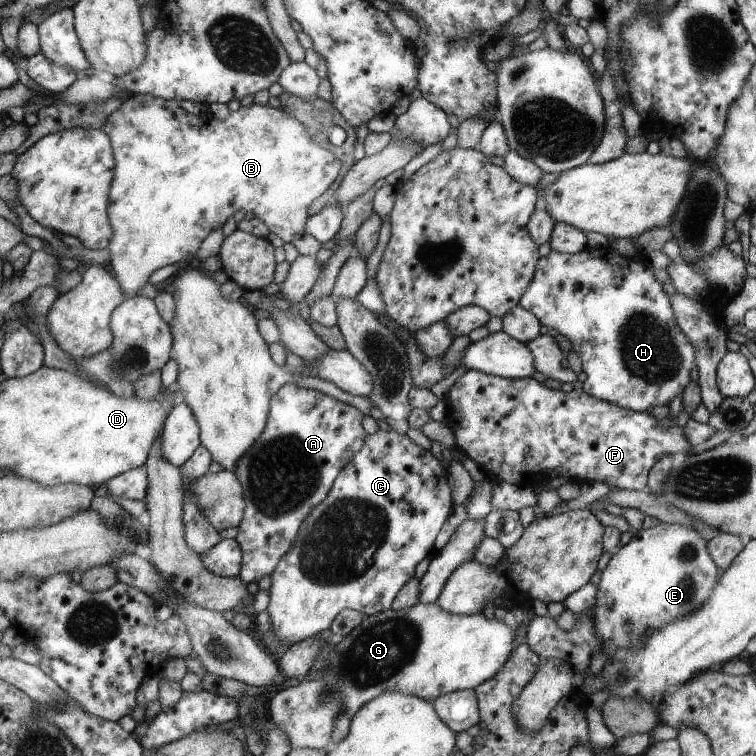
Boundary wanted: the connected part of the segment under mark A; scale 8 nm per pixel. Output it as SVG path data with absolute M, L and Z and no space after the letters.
M286 383L280 387L280 390L274 394L272 402L269 404L269 413L267 418L267 428L260 436L260 440L256 442L247 452L246 455L240 458L240 464L237 464L237 468L234 472L237 474L238 480L242 483L243 495L245 500L245 509L242 522L237 526L238 533L235 538L240 544L243 551L242 567L239 572L239 576L247 585L252 582L258 583L263 576L272 574L272 571L276 568L280 558L284 556L285 552L289 552L292 542L298 534L298 530L301 530L301 524L304 519L312 512L312 509L318 504L322 503L326 495L330 492L330 489L334 486L335 480L340 476L344 467L351 462L352 458L356 456L357 452L363 448L363 444L367 438L367 432L365 431L363 420L365 415L356 409L356 407L343 403L332 396L326 395L321 391L303 388L296 383Z

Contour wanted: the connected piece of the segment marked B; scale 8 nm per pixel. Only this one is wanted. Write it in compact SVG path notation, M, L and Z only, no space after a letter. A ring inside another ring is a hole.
M138 93L137 95L132 94L130 98L126 99L120 105L120 108L106 119L101 129L111 137L111 145L115 155L115 178L114 182L110 184L111 192L108 208L109 220L113 226L113 239L108 246L111 254L109 261L112 270L116 272L115 279L119 281L126 299L138 295L138 290L146 286L148 278L158 268L196 254L202 240L208 236L209 232L222 229L226 220L240 208L246 210L247 216L260 218L264 224L267 224L272 233L277 234L283 244L287 242L294 244L300 255L316 257L318 250L323 247L322 243L316 240L316 237L310 236L307 232L306 224L308 218L310 218L308 216L308 206L318 196L324 194L330 188L330 184L338 178L342 162L333 152L320 147L312 128L302 125L282 109L272 108L268 104L253 103L251 106L241 106L238 110L232 111L224 120L220 120L208 111L200 113L198 116L188 113L182 110L176 100L166 100L151 94Z

